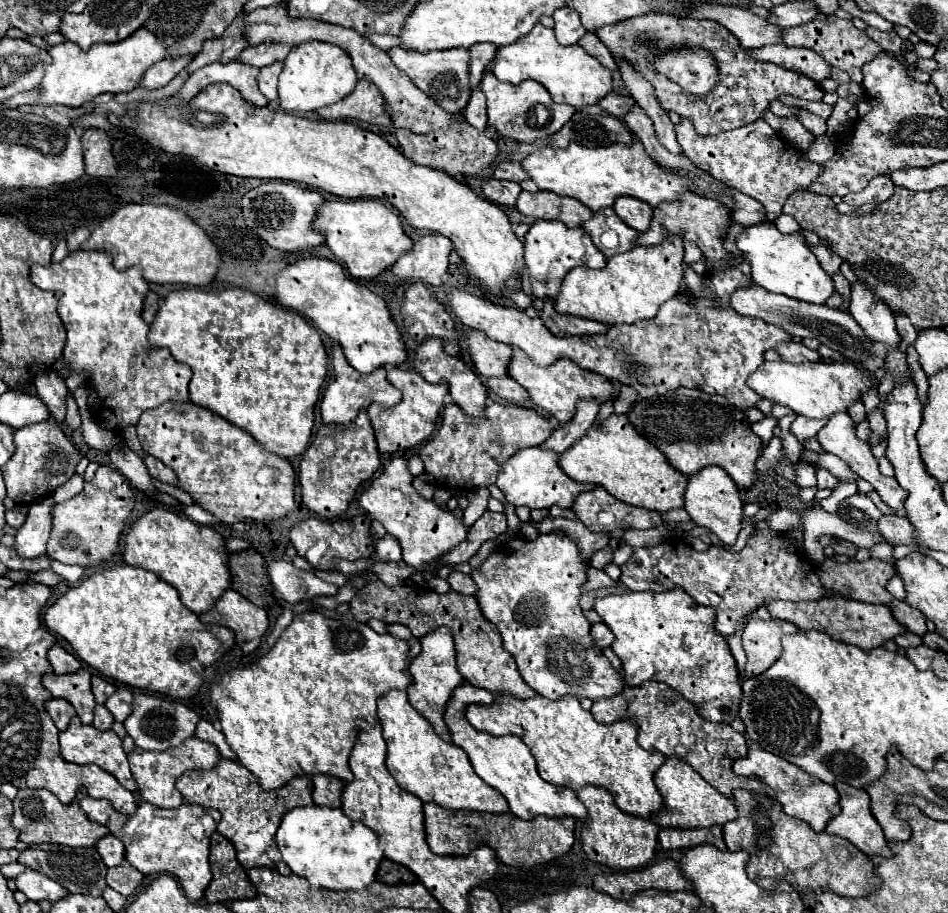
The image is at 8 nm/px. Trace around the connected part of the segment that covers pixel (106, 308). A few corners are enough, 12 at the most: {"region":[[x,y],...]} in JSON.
{"region":[[77,250],[31,266],[61,290],[89,410],[127,428],[189,402],[191,370],[153,350],[141,268]]}

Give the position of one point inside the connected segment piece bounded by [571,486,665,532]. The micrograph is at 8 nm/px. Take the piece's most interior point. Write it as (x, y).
(598, 510)

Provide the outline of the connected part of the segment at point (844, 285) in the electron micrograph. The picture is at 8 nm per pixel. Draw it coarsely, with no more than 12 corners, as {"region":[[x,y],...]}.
{"region":[[839,272],[835,274],[835,290],[845,298],[841,310],[849,306],[849,282]]}

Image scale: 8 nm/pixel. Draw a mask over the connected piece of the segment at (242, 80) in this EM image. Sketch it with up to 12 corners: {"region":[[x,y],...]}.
{"region":[[239,60],[195,70],[177,92],[191,100],[201,88],[225,82],[247,102],[269,106],[259,94],[259,68]]}

